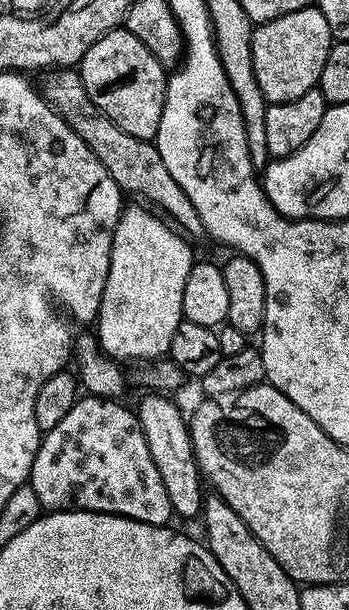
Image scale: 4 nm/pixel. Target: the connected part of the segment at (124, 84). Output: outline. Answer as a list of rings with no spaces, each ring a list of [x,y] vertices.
[[[118,27],[103,34],[87,55],[83,55],[79,72],[91,102],[103,115],[107,115],[127,135],[150,142],[156,138],[165,106],[167,71],[129,29]]]

